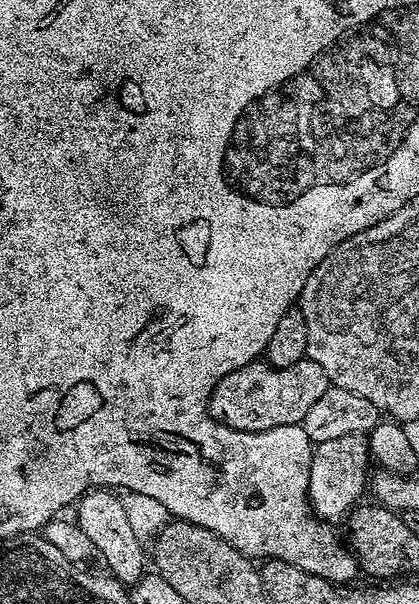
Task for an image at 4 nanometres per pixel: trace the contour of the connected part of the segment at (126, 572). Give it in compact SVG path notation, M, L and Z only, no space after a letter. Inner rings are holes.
M106 488L89 490L77 502L76 509L77 525L87 534L91 543L95 544L98 556L104 559L109 567L108 572L126 587L136 585L147 571L145 566L147 551L128 522L127 511L122 505L121 497Z

